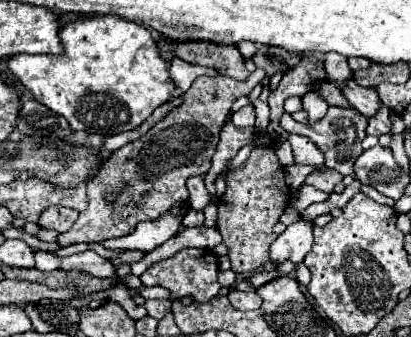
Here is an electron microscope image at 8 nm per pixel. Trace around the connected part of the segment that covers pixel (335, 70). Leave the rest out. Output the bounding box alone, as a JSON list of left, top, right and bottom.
[325,53,351,87]

